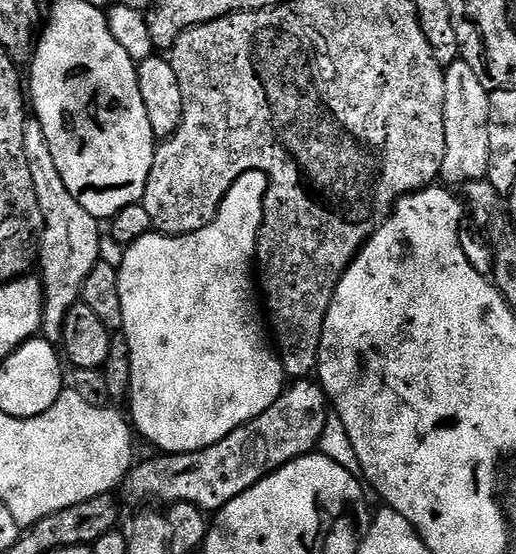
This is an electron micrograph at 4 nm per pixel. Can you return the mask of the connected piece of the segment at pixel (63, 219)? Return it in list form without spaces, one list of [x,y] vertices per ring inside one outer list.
[[[36,119],[27,120],[24,127],[24,155],[28,155],[28,163],[32,171],[32,183],[36,187],[36,199],[40,199],[42,212],[42,240],[38,242],[37,268],[42,268],[42,328],[41,336],[53,343],[55,347],[62,344],[62,328],[64,319],[72,307],[79,304],[84,287],[84,279],[88,279],[88,271],[96,267],[100,260],[100,243],[104,236],[98,230],[99,218],[88,215],[78,200],[64,187],[64,179],[60,179],[60,171],[56,171],[56,159],[52,159],[52,147],[48,147],[48,139]]]

